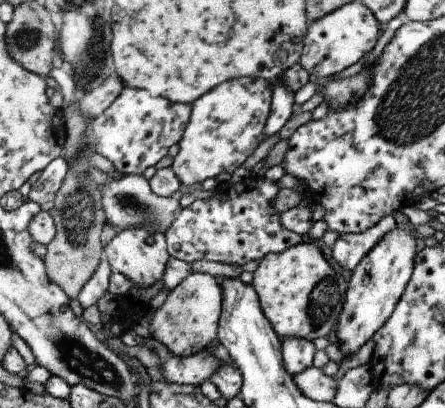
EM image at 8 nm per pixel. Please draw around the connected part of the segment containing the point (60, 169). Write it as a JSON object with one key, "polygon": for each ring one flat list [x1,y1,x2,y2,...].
{"polygon":[[63,156,52,160,40,172,36,182,30,186,30,192,27,195,28,201,36,202,41,211,50,212,54,196,56,196,66,172,68,172,68,165]]}

